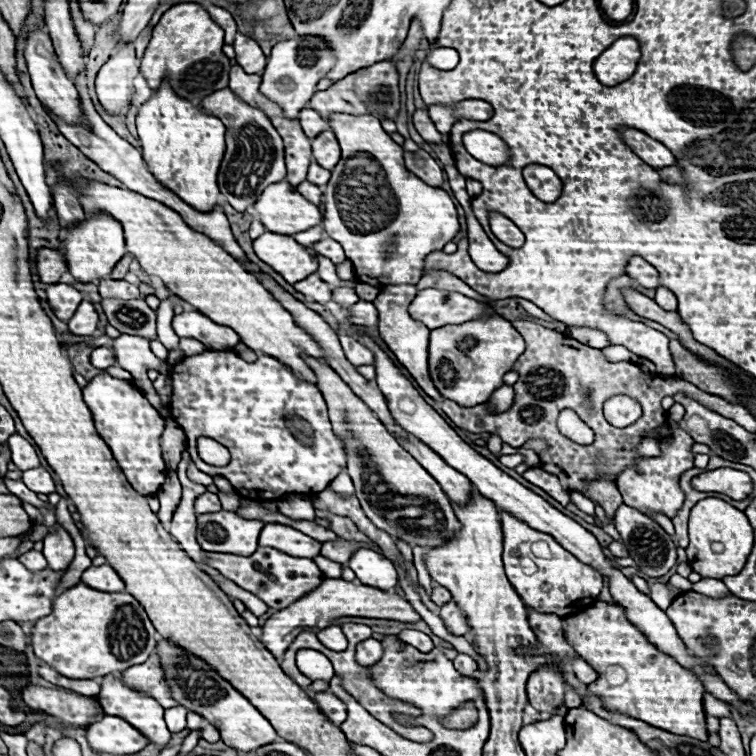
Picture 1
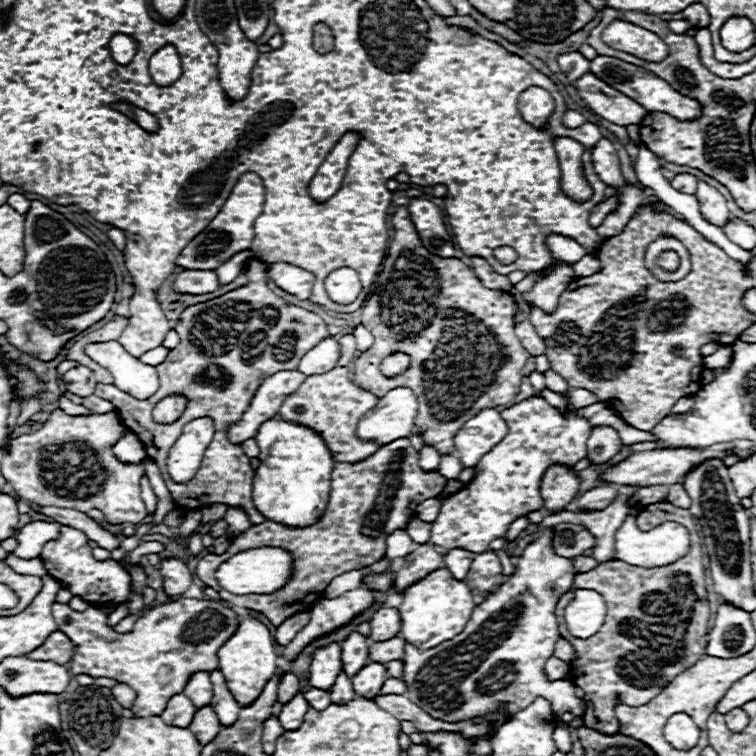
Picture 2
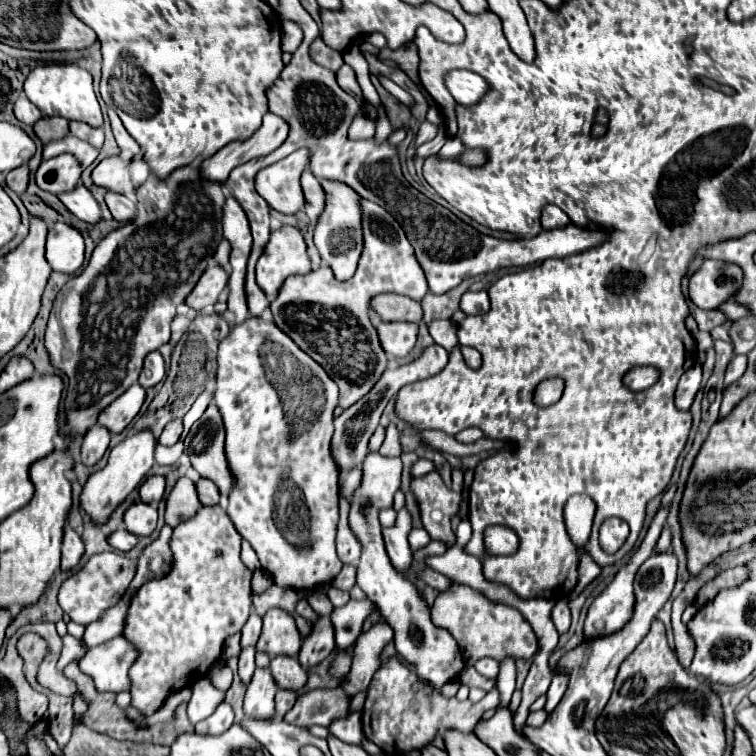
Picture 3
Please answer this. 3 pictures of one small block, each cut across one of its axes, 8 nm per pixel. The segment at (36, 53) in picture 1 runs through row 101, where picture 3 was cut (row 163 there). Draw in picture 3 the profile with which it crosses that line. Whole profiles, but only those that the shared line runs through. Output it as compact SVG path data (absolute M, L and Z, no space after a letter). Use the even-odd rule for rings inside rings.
M60 154L58 158L40 162L36 170L36 184L50 194L62 194L78 184L80 172L82 166L72 154Z

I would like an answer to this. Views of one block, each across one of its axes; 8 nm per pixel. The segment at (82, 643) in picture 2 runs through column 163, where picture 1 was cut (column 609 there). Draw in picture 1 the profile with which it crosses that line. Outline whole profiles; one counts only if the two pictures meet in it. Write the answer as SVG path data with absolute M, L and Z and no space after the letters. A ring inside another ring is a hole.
M598 600L586 610L566 616L564 634L576 654L598 672L598 680L586 688L590 694L600 696L604 708L632 716L670 734L694 736L702 742L708 740L704 708L700 706L706 692L704 684L694 672L686 670L672 656L648 642L648 638L626 618L622 606ZM618 674L622 674L624 680L618 680Z

